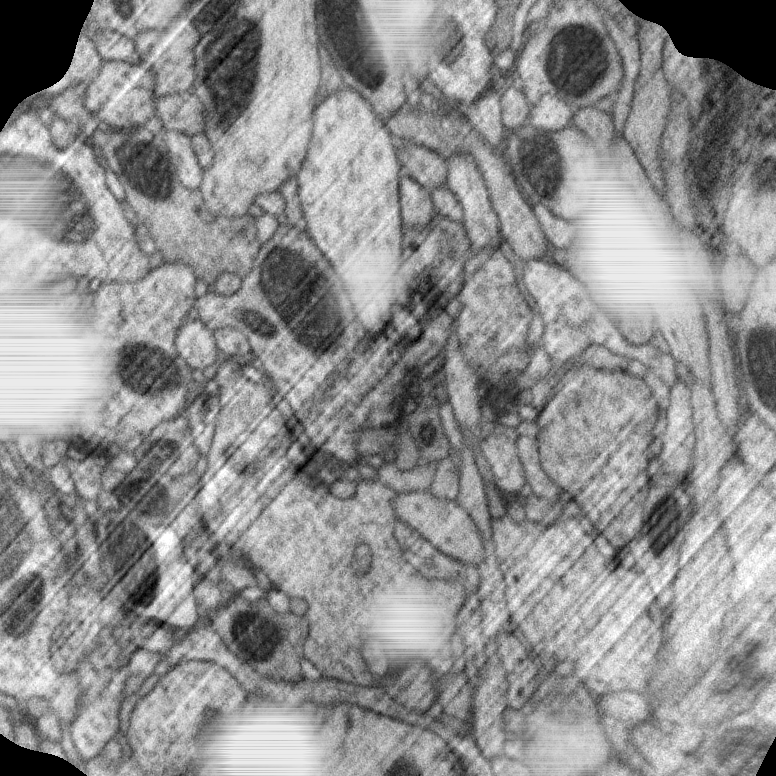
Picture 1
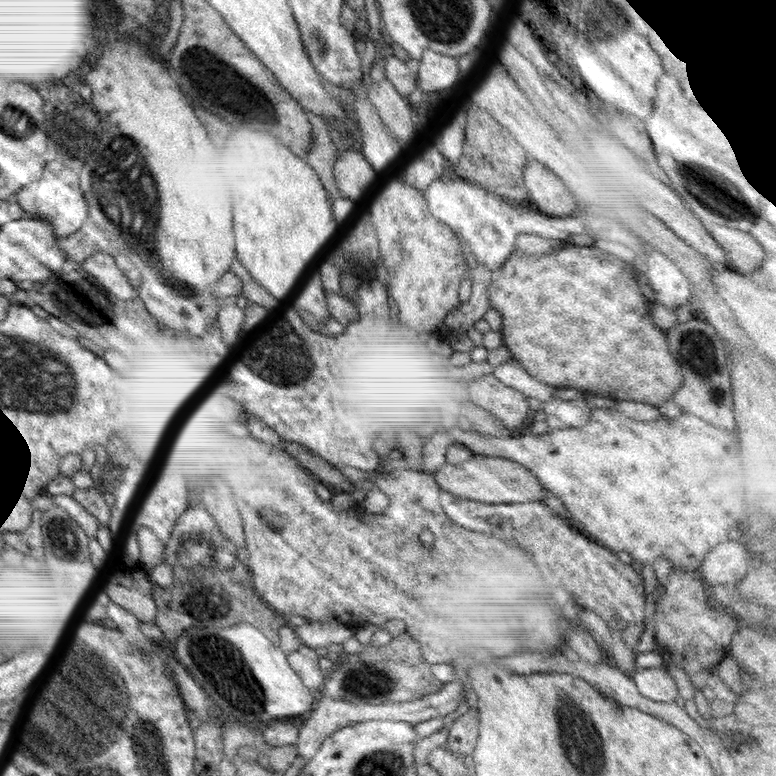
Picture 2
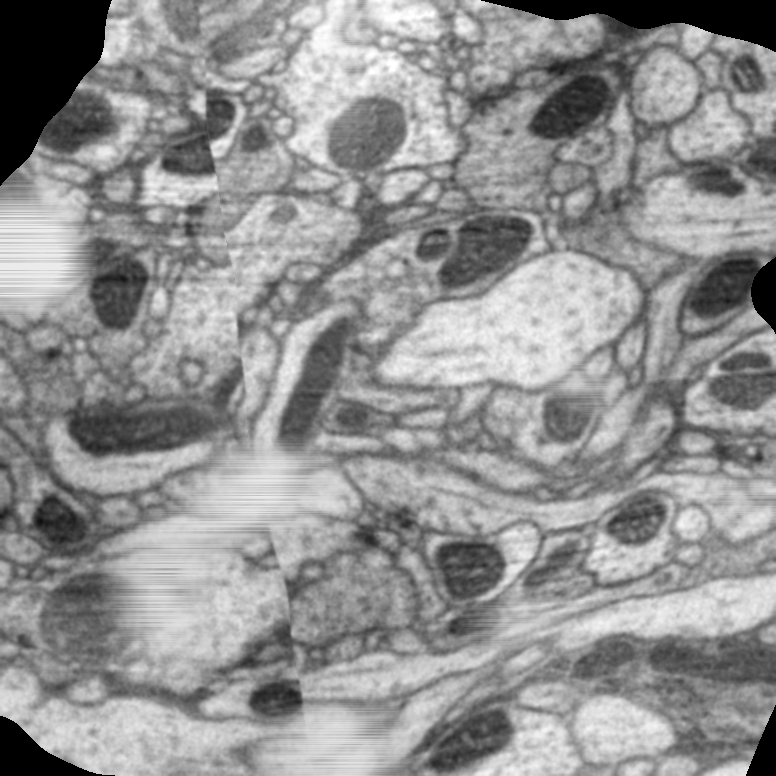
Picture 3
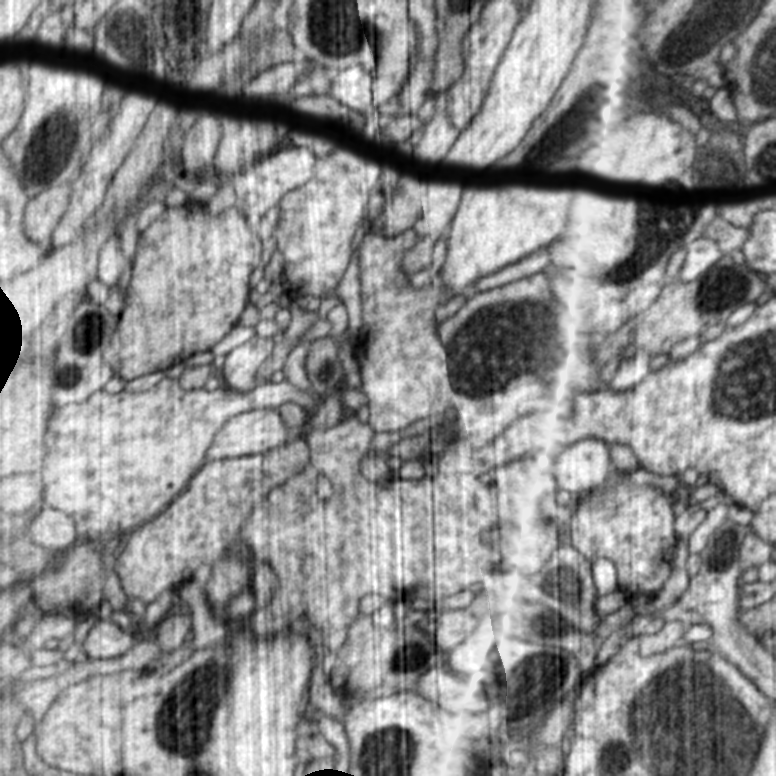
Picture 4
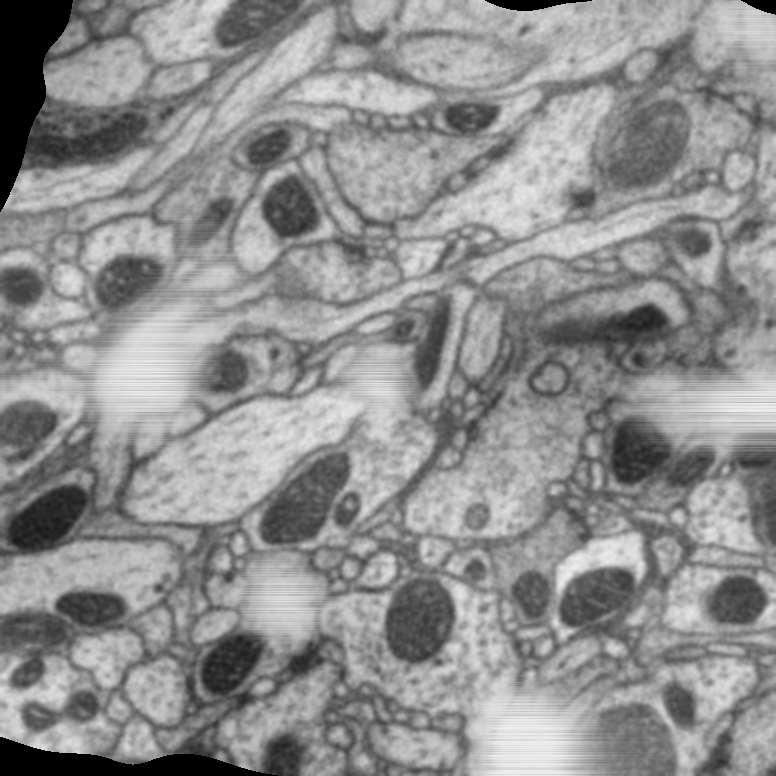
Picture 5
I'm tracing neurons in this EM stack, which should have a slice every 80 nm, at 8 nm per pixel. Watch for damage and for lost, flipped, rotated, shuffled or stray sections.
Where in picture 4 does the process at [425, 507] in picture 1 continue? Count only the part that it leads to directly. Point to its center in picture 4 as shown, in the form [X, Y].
[248, 434]

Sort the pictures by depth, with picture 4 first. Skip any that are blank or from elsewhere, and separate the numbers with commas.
4, 2, 1, 5, 3

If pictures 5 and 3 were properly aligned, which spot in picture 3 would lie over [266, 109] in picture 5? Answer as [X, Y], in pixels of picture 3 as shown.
[470, 652]

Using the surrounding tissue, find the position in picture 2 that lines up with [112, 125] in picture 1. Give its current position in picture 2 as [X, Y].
[36, 279]

